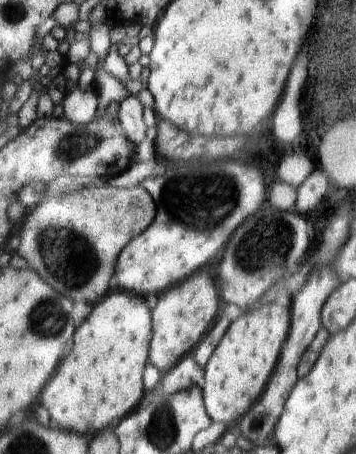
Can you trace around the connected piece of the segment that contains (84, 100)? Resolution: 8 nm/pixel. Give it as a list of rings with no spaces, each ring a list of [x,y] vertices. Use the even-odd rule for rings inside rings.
[[[83,84],[67,93],[64,101],[65,117],[77,125],[87,125],[95,121],[97,111],[100,111],[100,94],[95,85]]]

